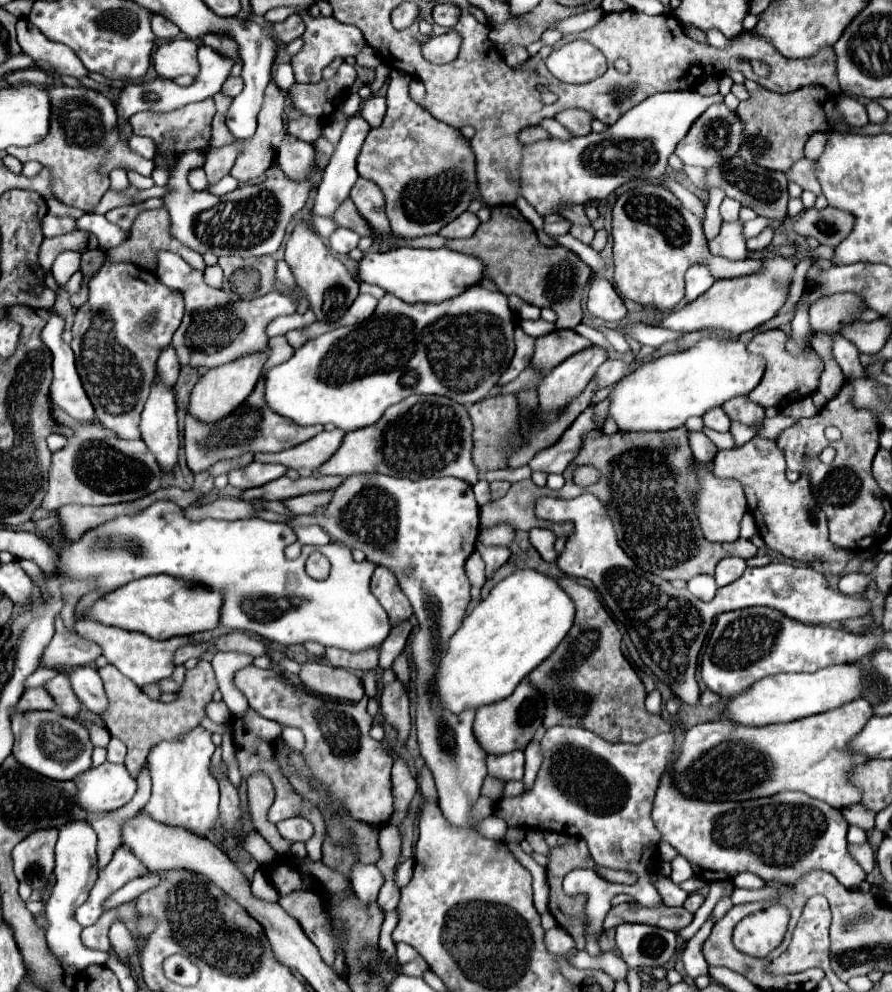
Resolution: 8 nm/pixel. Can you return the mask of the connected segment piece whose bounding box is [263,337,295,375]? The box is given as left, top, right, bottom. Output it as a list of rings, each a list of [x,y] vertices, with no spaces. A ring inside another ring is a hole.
[[[271,337],[271,339],[269,339],[269,359],[267,359],[267,363],[265,363],[263,375],[269,371],[269,367],[287,361],[287,359],[293,355],[293,351],[295,351],[295,349],[285,341],[285,337]]]

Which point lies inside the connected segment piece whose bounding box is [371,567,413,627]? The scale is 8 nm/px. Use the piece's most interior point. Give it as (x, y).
(384, 585)

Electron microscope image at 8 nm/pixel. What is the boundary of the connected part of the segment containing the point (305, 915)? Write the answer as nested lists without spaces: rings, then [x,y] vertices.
[[[289,893],[289,897],[279,897],[279,905],[299,921],[305,935],[319,949],[323,961],[333,965],[335,943],[329,935],[329,923],[321,909],[321,899],[313,893]]]

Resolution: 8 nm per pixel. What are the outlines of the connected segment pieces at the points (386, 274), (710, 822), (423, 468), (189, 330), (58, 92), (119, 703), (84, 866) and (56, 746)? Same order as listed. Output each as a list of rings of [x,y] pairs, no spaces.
[[[395,247],[385,253],[367,253],[357,269],[363,283],[373,283],[385,289],[389,295],[407,303],[441,303],[449,297],[461,295],[469,285],[475,285],[483,277],[483,265],[471,255],[463,255],[451,249],[413,249]]]
[[[665,773],[655,795],[651,819],[661,833],[661,841],[667,841],[673,849],[677,849],[677,853],[681,853],[691,863],[695,875],[707,883],[733,879],[743,871],[749,871],[763,881],[795,881],[801,877],[801,873],[805,873],[805,869],[823,869],[835,875],[837,881],[849,889],[859,887],[859,883],[865,881],[863,869],[847,853],[847,821],[843,819],[841,811],[799,791],[783,791],[771,797],[737,803],[705,803],[681,797],[677,789],[673,789],[669,773]]]
[[[413,395],[405,401],[389,407],[381,421],[371,425],[369,429],[357,429],[353,433],[347,433],[343,437],[341,447],[337,453],[327,459],[315,473],[319,475],[353,475],[353,473],[383,473],[391,477],[405,477],[411,481],[417,481],[421,477],[443,477],[451,475],[457,479],[467,481],[469,485],[477,483],[477,467],[469,459],[469,451],[473,449],[473,425],[469,421],[469,415],[463,405],[455,403],[449,397],[439,395]]]
[[[169,251],[159,253],[159,267],[155,275],[161,283],[183,293],[185,315],[171,341],[171,345],[177,351],[177,359],[181,367],[191,365],[195,369],[203,369],[203,367],[213,369],[213,367],[231,363],[239,357],[265,351],[267,349],[267,333],[265,333],[267,325],[275,317],[293,315],[297,309],[297,301],[293,297],[281,295],[277,291],[271,291],[265,297],[251,299],[251,301],[245,301],[245,299],[231,301],[225,291],[205,285],[201,271],[193,269],[179,255],[169,253]]]
[[[45,87],[49,101],[51,101],[51,119],[49,119],[49,133],[45,141],[29,147],[9,147],[7,153],[17,157],[21,163],[25,161],[39,161],[41,165],[51,169],[53,175],[53,191],[55,197],[71,207],[77,207],[85,213],[93,211],[105,191],[109,191],[109,177],[99,171],[101,161],[115,147],[119,139],[117,129],[117,113],[113,103],[91,89],[85,87]]]
[[[199,659],[199,663],[193,669],[189,669],[189,681],[183,683],[183,687],[177,691],[177,699],[171,703],[149,699],[145,693],[141,693],[141,689],[133,681],[123,677],[113,665],[99,669],[99,675],[103,679],[103,685],[109,697],[109,709],[107,713],[101,715],[101,719],[105,721],[109,733],[127,745],[125,767],[133,777],[145,763],[145,757],[153,745],[165,739],[177,739],[183,733],[187,733],[187,729],[193,729],[203,721],[203,717],[207,715],[205,705],[211,703],[213,693],[217,689],[213,667],[205,659]]]
[[[69,823],[65,829],[59,829],[59,841],[55,847],[55,885],[51,889],[51,895],[45,903],[45,939],[49,953],[57,959],[61,967],[73,967],[77,971],[87,969],[89,965],[105,965],[109,953],[101,953],[95,949],[89,949],[81,941],[83,927],[75,919],[77,907],[85,903],[89,897],[91,887],[97,879],[97,835],[89,823]]]
[[[13,711],[11,729],[15,735],[13,745],[15,761],[43,777],[67,781],[79,777],[83,771],[91,767],[93,745],[89,741],[89,733],[71,717],[65,717],[57,711],[27,711],[27,713]]]

